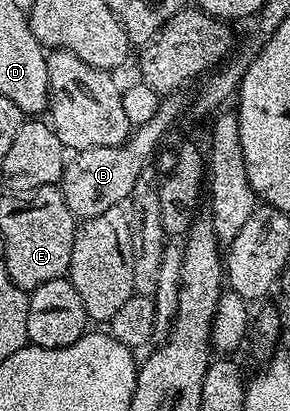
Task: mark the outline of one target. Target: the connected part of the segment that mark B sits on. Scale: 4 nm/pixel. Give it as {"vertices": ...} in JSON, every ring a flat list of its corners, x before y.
{"vertices":[[183,87,177,92,164,93,155,118,136,125,125,143,119,146,80,149,74,155,77,157,74,160,72,157,66,163,59,187,74,218,80,218,82,221,90,220,103,214,103,210,124,205,132,197,135,182,139,182,142,174,152,165,149,163,152,162,161,139,168,134,169,128,176,126,177,119,184,112,188,113,192,109,194,93,189,91,188,87]]}

